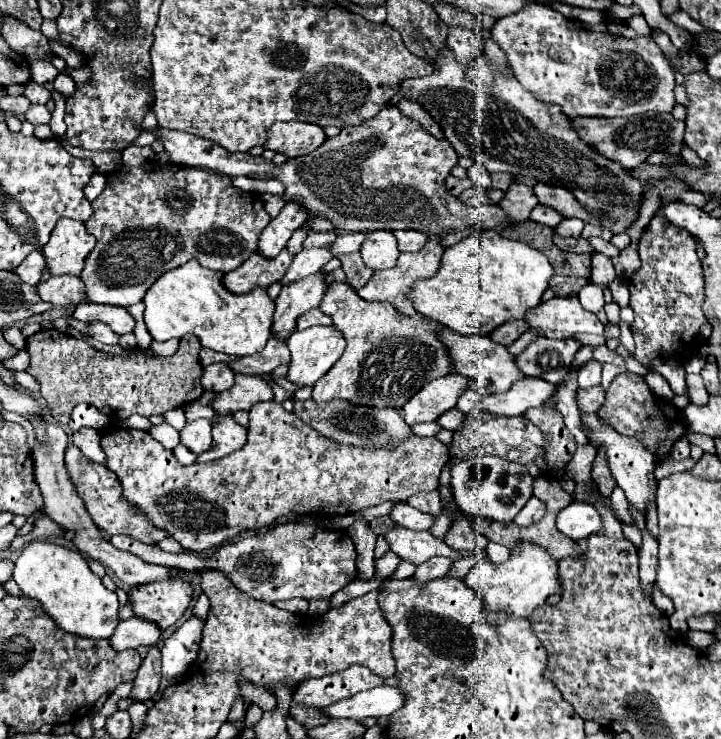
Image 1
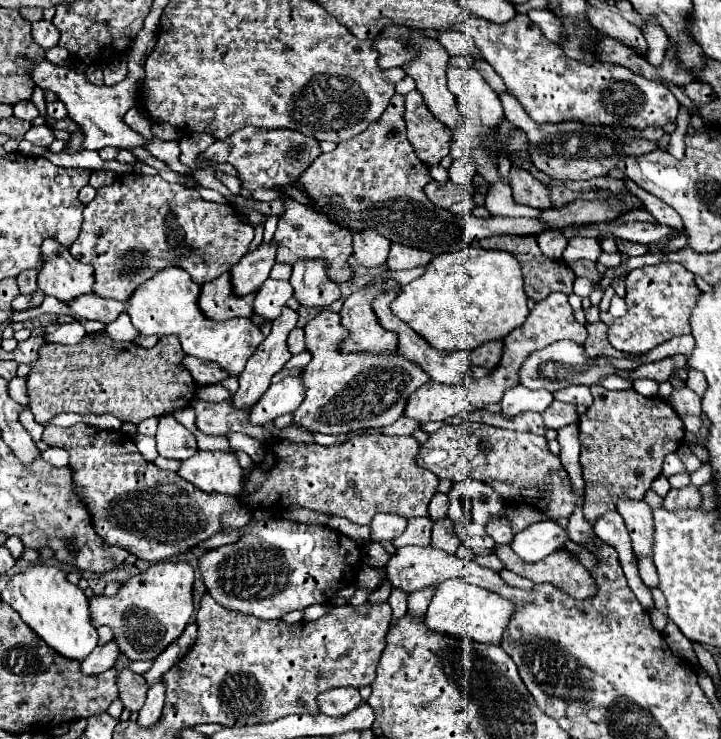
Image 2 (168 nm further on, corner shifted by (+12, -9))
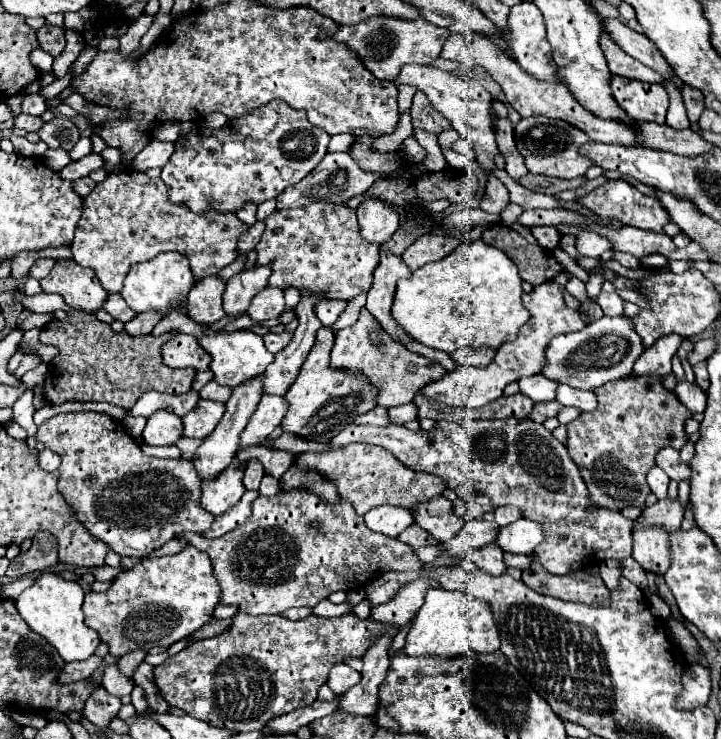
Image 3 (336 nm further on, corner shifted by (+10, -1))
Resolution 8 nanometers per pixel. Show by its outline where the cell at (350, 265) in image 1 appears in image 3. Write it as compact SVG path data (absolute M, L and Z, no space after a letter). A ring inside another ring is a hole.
M304 295L300 305L296 307L298 329L294 331L292 341L280 353L276 353L274 363L266 367L264 381L262 381L264 395L284 395L286 389L294 383L306 355L314 345L316 331L322 327L322 323L314 315L314 305L320 299L322 297L318 295Z

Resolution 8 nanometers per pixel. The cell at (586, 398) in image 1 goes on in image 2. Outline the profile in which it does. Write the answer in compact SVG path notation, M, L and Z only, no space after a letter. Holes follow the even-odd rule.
M554 401L546 411L544 411L544 423L550 429L562 429L570 423L578 423L578 413L576 407L572 407L572 403L560 403Z

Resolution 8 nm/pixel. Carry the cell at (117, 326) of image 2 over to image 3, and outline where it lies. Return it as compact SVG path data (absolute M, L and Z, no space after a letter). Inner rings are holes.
M146 311L146 313L138 313L136 319L126 323L126 333L130 335L148 335L152 333L154 325L162 319L164 315L158 315L158 311Z

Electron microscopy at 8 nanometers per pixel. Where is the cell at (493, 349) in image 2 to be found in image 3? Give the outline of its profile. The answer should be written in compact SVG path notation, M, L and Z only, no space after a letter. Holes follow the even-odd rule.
M464 347L464 349L458 349L454 351L450 357L460 365L460 367L488 367L490 361L494 359L496 351L494 349L470 349L470 347Z

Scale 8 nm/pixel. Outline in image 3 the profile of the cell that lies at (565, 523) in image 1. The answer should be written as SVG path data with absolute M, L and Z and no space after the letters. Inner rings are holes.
M518 519L506 527L498 529L498 535L494 543L504 553L522 553L530 555L536 545L540 545L544 539L542 527L536 521L530 519Z

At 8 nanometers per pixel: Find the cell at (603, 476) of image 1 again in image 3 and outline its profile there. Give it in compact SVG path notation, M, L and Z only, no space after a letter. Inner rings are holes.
M660 375L610 381L594 393L598 397L598 409L580 413L578 419L566 425L568 453L580 467L590 497L598 507L642 507L650 493L646 473L654 467L656 453L662 447L680 449L688 441L684 423L692 413L662 385Z

